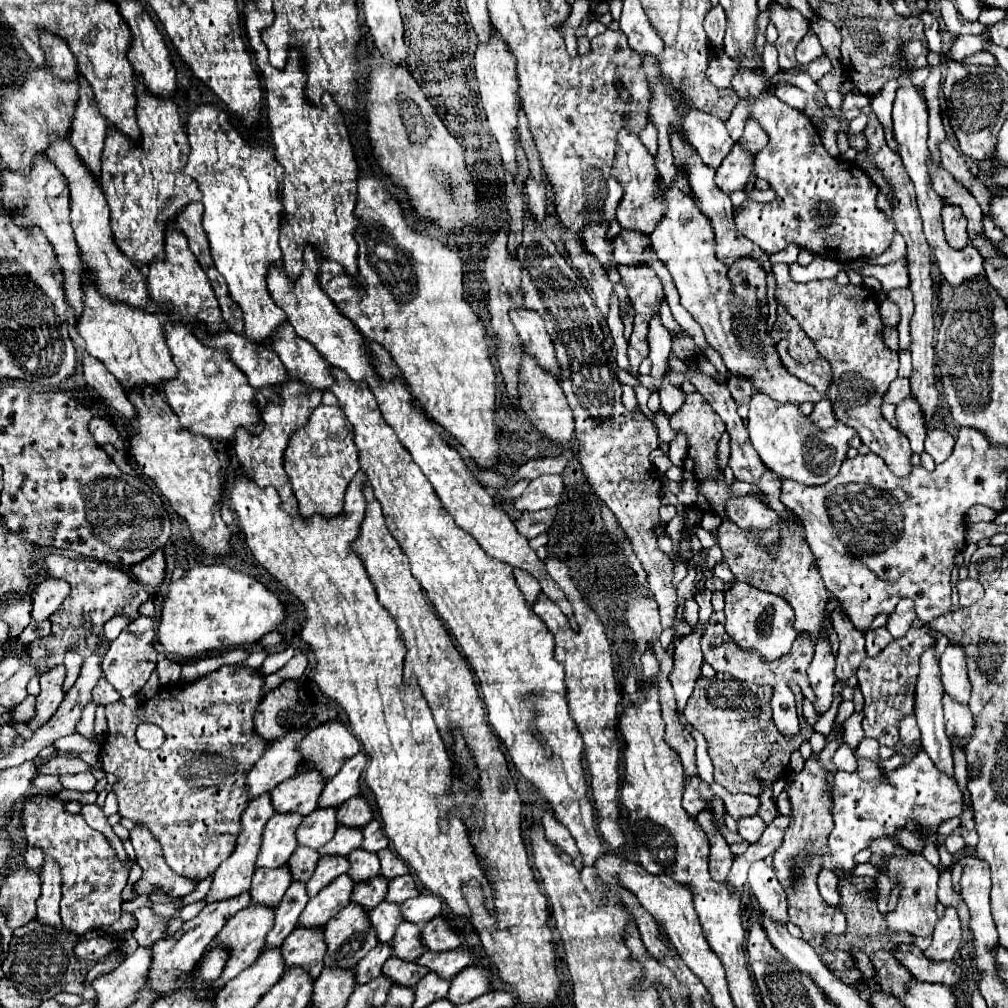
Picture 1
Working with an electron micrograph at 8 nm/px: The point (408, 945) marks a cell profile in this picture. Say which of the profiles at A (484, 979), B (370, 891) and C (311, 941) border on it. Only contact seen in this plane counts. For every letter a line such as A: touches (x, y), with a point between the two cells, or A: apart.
A: apart
B: apart
C: apart

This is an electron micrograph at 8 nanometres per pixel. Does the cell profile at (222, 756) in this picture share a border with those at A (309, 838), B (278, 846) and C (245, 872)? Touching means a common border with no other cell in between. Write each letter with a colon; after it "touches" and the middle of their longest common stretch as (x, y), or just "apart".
A: apart
B: apart
C: touches (235, 842)

